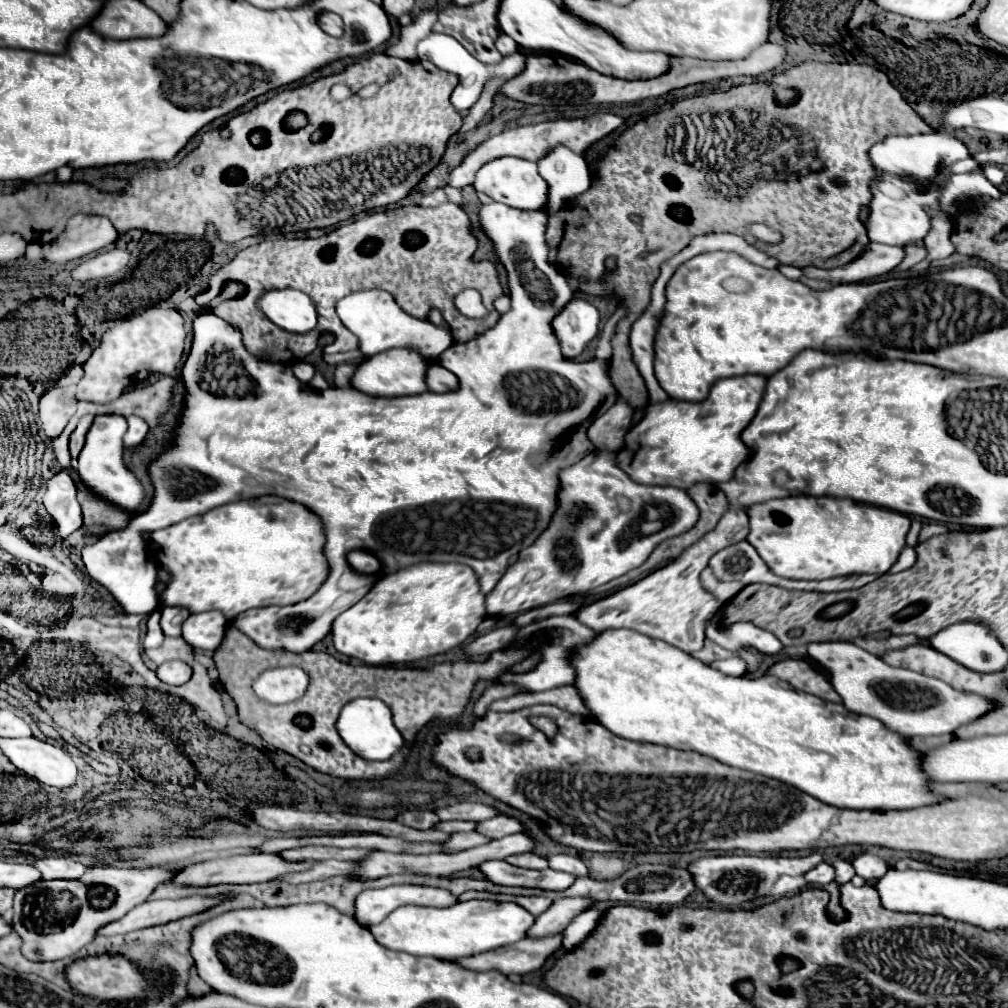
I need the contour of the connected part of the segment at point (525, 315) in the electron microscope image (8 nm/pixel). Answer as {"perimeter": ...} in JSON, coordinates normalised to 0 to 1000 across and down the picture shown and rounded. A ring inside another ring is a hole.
{"perimeter":[[[487,200],[477,204],[475,216],[479,228],[491,242],[495,258],[503,266],[507,310],[499,312],[489,325],[473,335],[461,341],[449,341],[445,327],[405,313],[382,288],[350,290],[334,300],[334,313],[354,333],[362,353],[405,344],[424,357],[432,357],[443,345],[437,352],[436,361],[455,375],[455,387],[451,389],[420,389],[400,395],[366,395],[364,391],[348,387],[348,383],[309,389],[291,373],[287,363],[263,361],[245,351],[239,331],[221,315],[207,310],[195,312],[191,317],[191,345],[182,363],[186,383],[184,409],[174,429],[172,444],[148,462],[152,468],[154,494],[124,526],[104,530],[96,538],[82,542],[80,556],[86,571],[98,577],[126,609],[146,611],[158,603],[152,562],[148,562],[150,546],[146,530],[231,496],[277,490],[316,510],[324,522],[324,554],[330,562],[330,569],[326,569],[326,577],[322,577],[311,593],[295,601],[263,601],[245,605],[231,615],[231,619],[259,643],[283,643],[289,647],[309,645],[311,639],[328,627],[330,615],[370,583],[372,571],[354,569],[344,560],[344,548],[348,546],[358,544],[372,550],[382,569],[418,558],[463,560],[471,565],[477,587],[483,589],[489,585],[503,565],[505,554],[527,542],[549,516],[553,490],[557,486],[555,468],[590,446],[582,435],[588,413],[580,415],[580,401],[590,407],[604,391],[612,389],[604,371],[606,357],[561,357],[553,334],[547,331],[547,317],[568,296],[568,288],[561,274],[545,260],[547,244],[541,234],[545,212],[541,208],[519,210]]]}

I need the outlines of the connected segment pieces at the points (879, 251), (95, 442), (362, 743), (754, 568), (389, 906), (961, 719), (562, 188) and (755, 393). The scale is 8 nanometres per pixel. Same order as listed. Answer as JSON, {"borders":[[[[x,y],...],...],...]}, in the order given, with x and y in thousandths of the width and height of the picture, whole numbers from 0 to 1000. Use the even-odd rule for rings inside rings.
{"borders":[[[[862,242],[852,256],[846,260],[826,266],[826,268],[813,268],[813,266],[797,266],[797,272],[801,276],[811,276],[816,280],[826,282],[854,282],[862,276],[870,276],[876,272],[882,272],[886,266],[890,266],[898,256],[896,246],[878,244],[878,242]]],[[[104,411],[104,413],[94,413],[92,423],[86,429],[86,438],[84,444],[78,450],[78,474],[100,494],[106,498],[120,502],[128,508],[136,506],[144,494],[144,484],[140,476],[124,462],[122,458],[122,431],[126,427],[126,419],[122,413],[114,411]]],[[[352,692],[344,696],[336,708],[334,724],[342,738],[362,754],[386,754],[400,740],[400,732],[390,718],[386,700],[374,692]]],[[[743,538],[727,540],[719,546],[713,546],[705,556],[703,563],[715,577],[735,577],[737,581],[743,579],[775,579],[777,575],[769,571],[759,558],[755,558],[755,552]],[[735,548],[735,554],[733,554]]],[[[398,877],[398,879],[384,879],[378,883],[362,883],[354,889],[354,915],[358,919],[370,919],[376,917],[380,911],[386,909],[392,901],[400,897],[414,897],[414,899],[432,899],[441,901],[453,897],[453,889],[449,889],[441,881],[430,881],[430,879],[410,879],[410,877]]],[[[813,637],[811,657],[824,667],[826,683],[834,688],[840,704],[866,710],[898,732],[941,728],[947,726],[949,720],[965,716],[989,702],[983,692],[947,685],[936,675],[906,665],[886,663],[872,651],[862,649],[844,637]]],[[[553,145],[547,149],[549,163],[535,163],[535,173],[545,181],[545,200],[548,206],[557,207],[563,198],[578,192],[587,182],[582,161],[566,153],[566,149]]],[[[739,371],[729,375],[715,375],[707,381],[703,393],[697,399],[672,399],[660,397],[652,403],[642,403],[640,413],[632,419],[620,433],[620,446],[612,450],[614,462],[630,476],[650,482],[672,482],[672,484],[686,484],[689,478],[721,478],[727,474],[731,462],[743,454],[743,444],[735,437],[735,427],[747,417],[751,403],[757,395],[761,375],[755,371]]]]}

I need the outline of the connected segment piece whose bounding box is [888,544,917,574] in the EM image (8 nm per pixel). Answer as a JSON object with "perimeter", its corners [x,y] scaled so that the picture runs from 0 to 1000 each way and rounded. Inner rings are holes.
{"perimeter":[[[900,540],[896,545],[896,548],[894,548],[892,556],[884,563],[881,568],[888,569],[905,563],[908,560],[910,553],[909,548],[907,547],[908,544]]]}

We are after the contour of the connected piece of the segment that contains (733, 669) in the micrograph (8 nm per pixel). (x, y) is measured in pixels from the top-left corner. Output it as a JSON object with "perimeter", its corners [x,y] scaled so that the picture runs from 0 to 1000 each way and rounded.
{"perimeter":[[[723,653],[723,655],[709,655],[703,659],[705,663],[721,669],[721,671],[737,671],[741,667],[741,659],[735,653]]]}

